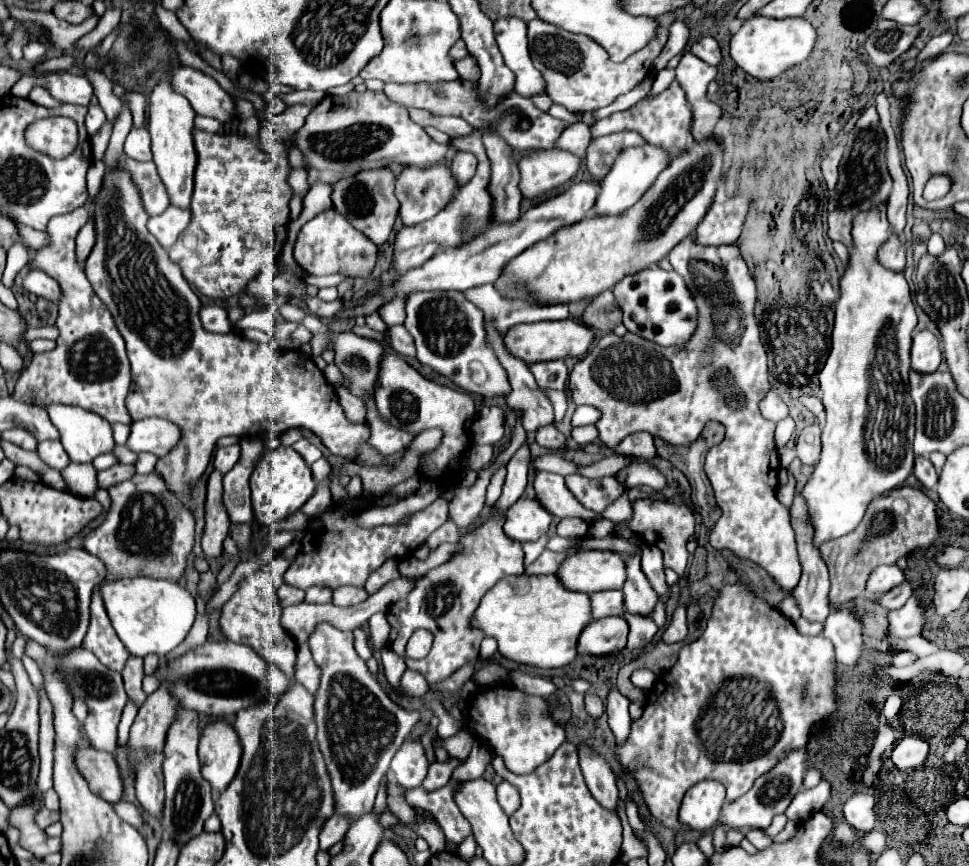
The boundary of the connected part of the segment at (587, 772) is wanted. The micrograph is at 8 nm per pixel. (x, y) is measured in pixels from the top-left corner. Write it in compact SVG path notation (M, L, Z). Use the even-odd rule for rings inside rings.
M582 747L580 767L582 767L586 785L590 793L594 795L594 799L608 811L616 811L620 795L618 795L618 787L616 787L616 781L608 763L600 755L592 753L588 747Z

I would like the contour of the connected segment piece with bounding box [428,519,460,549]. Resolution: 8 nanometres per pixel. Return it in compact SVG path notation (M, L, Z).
M448 519L448 523L444 523L444 527L438 527L434 531L434 535L428 537L428 545L432 549L436 549L440 543L458 543L460 539L460 531L456 527L456 523L452 519Z

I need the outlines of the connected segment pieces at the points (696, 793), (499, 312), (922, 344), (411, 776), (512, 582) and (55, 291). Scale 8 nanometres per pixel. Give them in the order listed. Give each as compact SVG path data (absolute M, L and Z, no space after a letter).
M705 780L690 787L682 799L680 821L696 833L710 831L718 819L724 805L726 789L721 783Z
M482 285L466 291L468 299L484 311L486 323L494 323L494 327L506 333L516 323L528 321L562 321L568 317L566 305L552 305L552 307L538 307L526 301L508 301L500 297L494 285Z
M916 331L912 335L912 369L920 373L932 373L942 361L940 339L930 331Z
M406 739L398 753L392 759L390 771L398 785L410 789L416 785L422 785L426 771L428 771L428 759L424 753L424 745L420 741L412 743L412 739Z
M518 575L496 583L488 591L470 623L472 629L494 637L498 653L514 663L530 667L564 667L576 657L576 643L582 629L592 621L590 597L560 587L556 575Z
M30 271L28 277L24 279L24 289L28 289L30 293L44 297L52 303L60 303L60 299L62 299L60 283L56 283L56 279L52 279L50 275L46 275L42 271Z

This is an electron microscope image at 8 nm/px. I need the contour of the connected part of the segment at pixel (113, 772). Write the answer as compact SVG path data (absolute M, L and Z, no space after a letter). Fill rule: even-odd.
M80 747L76 753L76 769L84 775L92 793L108 803L118 803L124 797L122 779L114 757L94 747Z

